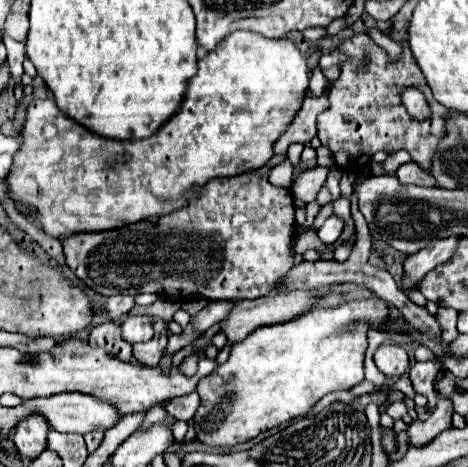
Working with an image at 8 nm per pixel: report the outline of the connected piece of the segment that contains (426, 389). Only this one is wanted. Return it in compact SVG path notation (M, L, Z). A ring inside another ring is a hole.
M415 362L409 370L413 388L417 394L423 394L429 398L431 394L431 386L433 386L433 378L439 372L439 368L433 362Z

